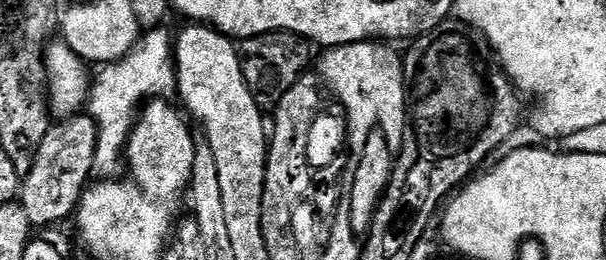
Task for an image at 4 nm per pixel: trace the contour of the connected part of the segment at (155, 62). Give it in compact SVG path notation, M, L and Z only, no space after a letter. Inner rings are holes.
M160 27L148 30L132 52L123 60L104 66L98 72L101 74L98 77L96 74L92 82L87 113L97 121L98 127L98 143L95 147L92 171L94 178L117 179L122 176L122 154L129 148L129 136L132 135L133 127L137 124L139 110L143 103L150 99L169 99L177 93L175 37L166 29Z

